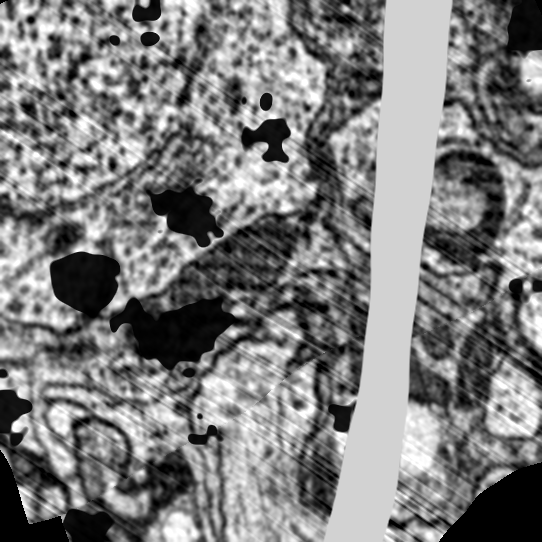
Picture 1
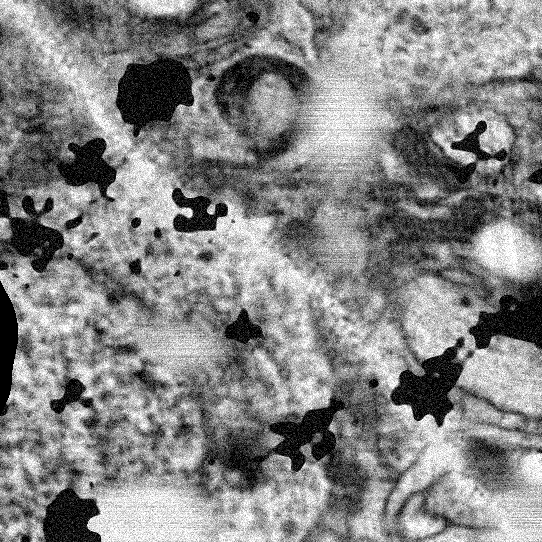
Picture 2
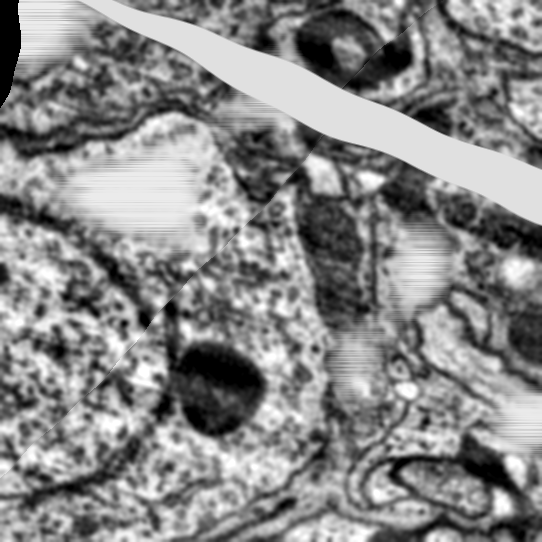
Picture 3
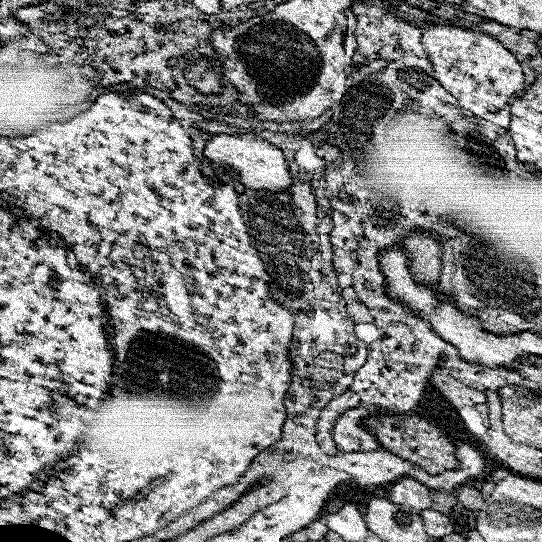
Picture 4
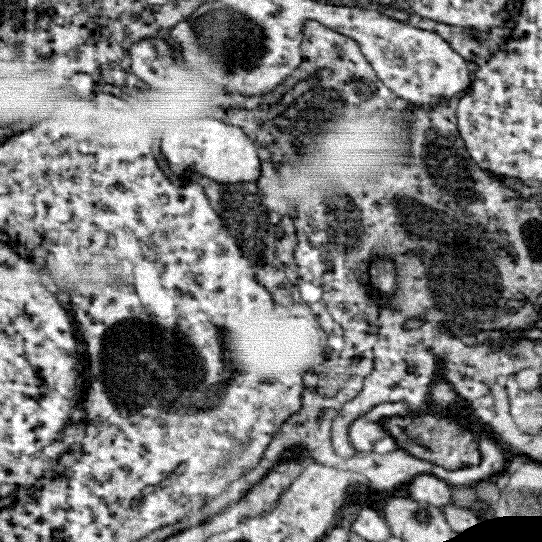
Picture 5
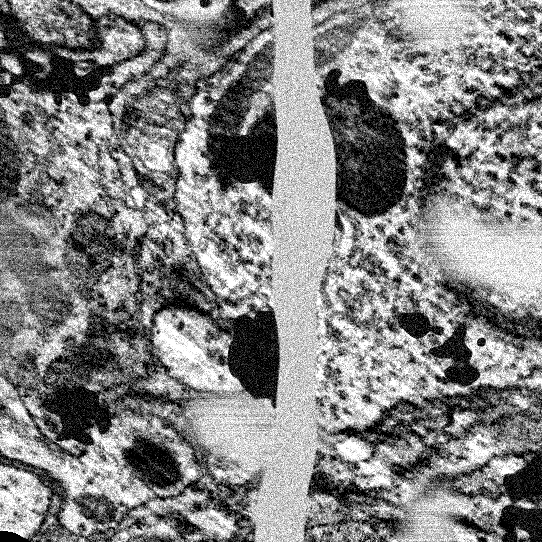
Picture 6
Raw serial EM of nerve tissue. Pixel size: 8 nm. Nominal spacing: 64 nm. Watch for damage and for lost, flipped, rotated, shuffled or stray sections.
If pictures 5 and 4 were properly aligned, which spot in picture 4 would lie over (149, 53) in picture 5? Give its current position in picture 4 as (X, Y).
(198, 61)

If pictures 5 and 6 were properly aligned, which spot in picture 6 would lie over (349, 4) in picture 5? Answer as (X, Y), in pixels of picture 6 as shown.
(35, 466)

